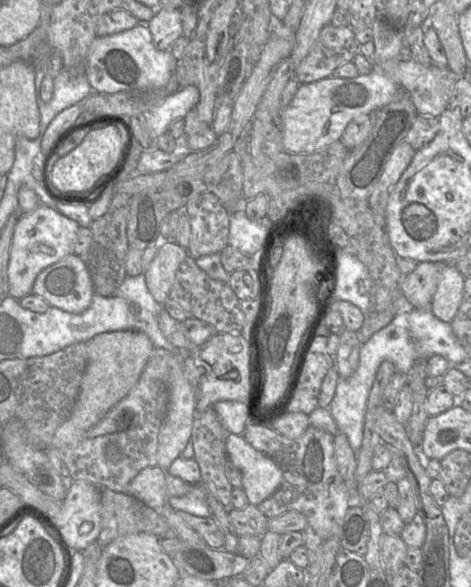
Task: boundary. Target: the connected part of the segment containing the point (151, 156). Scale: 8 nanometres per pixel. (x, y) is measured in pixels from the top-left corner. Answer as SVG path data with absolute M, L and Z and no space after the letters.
M154 142L150 148L144 149L135 172L130 174L130 177L167 171L191 152L193 151L188 147L176 147L173 152L167 153L159 149Z

